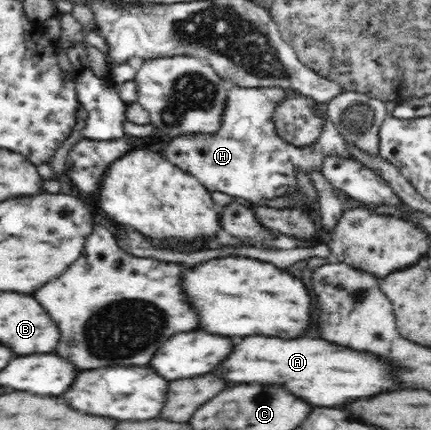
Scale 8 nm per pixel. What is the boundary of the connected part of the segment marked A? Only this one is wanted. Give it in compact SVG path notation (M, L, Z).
M263 336L241 338L233 356L217 370L217 376L223 376L229 382L247 384L277 382L315 406L339 406L343 400L355 400L355 396L375 396L375 392L397 390L395 384L387 380L387 368L375 364L371 356L317 338L299 338L293 342Z

